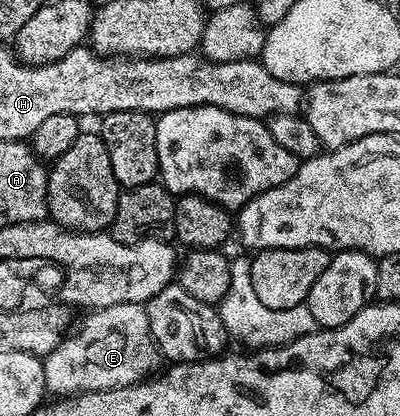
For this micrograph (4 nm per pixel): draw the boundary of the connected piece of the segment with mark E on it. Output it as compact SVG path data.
M120 303L95 309L87 317L90 318L83 323L79 333L71 332L43 360L47 394L69 399L80 393L102 394L109 389L127 389L129 385L147 380L155 372L153 369L160 362L160 354L150 333L145 305Z

